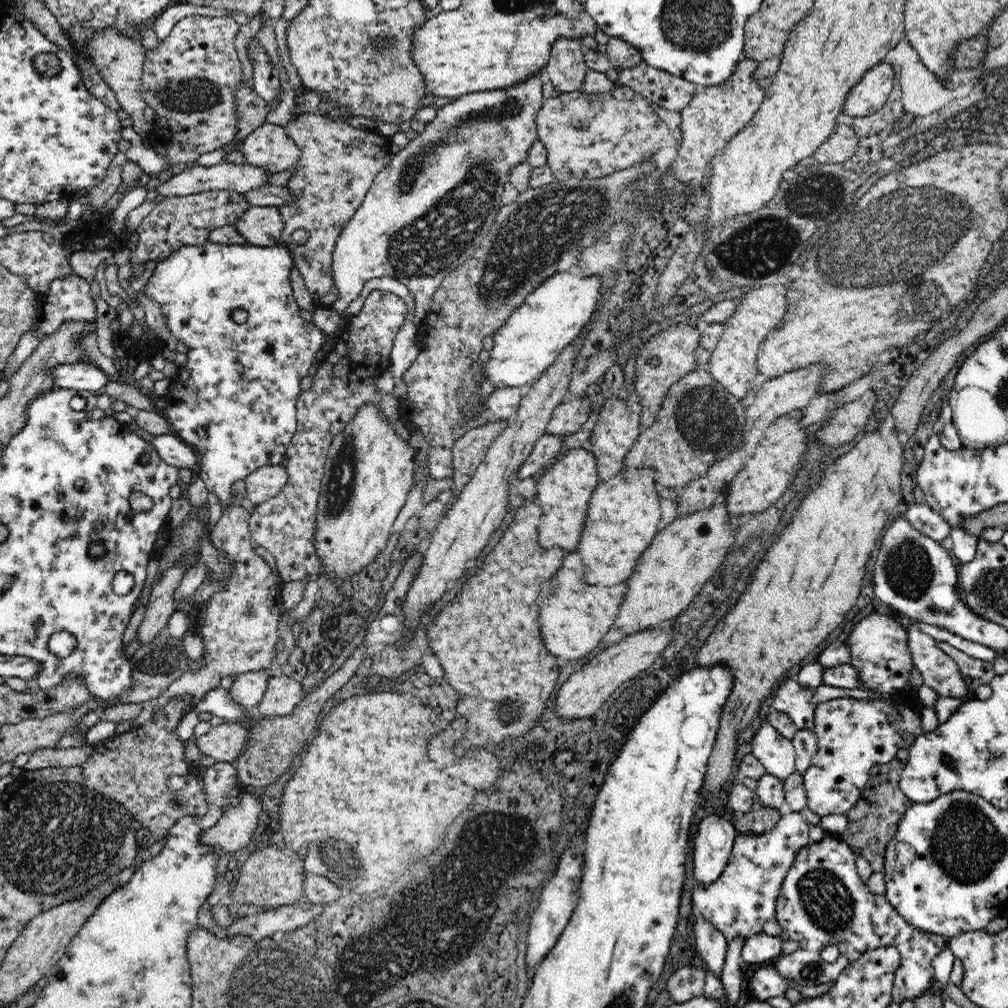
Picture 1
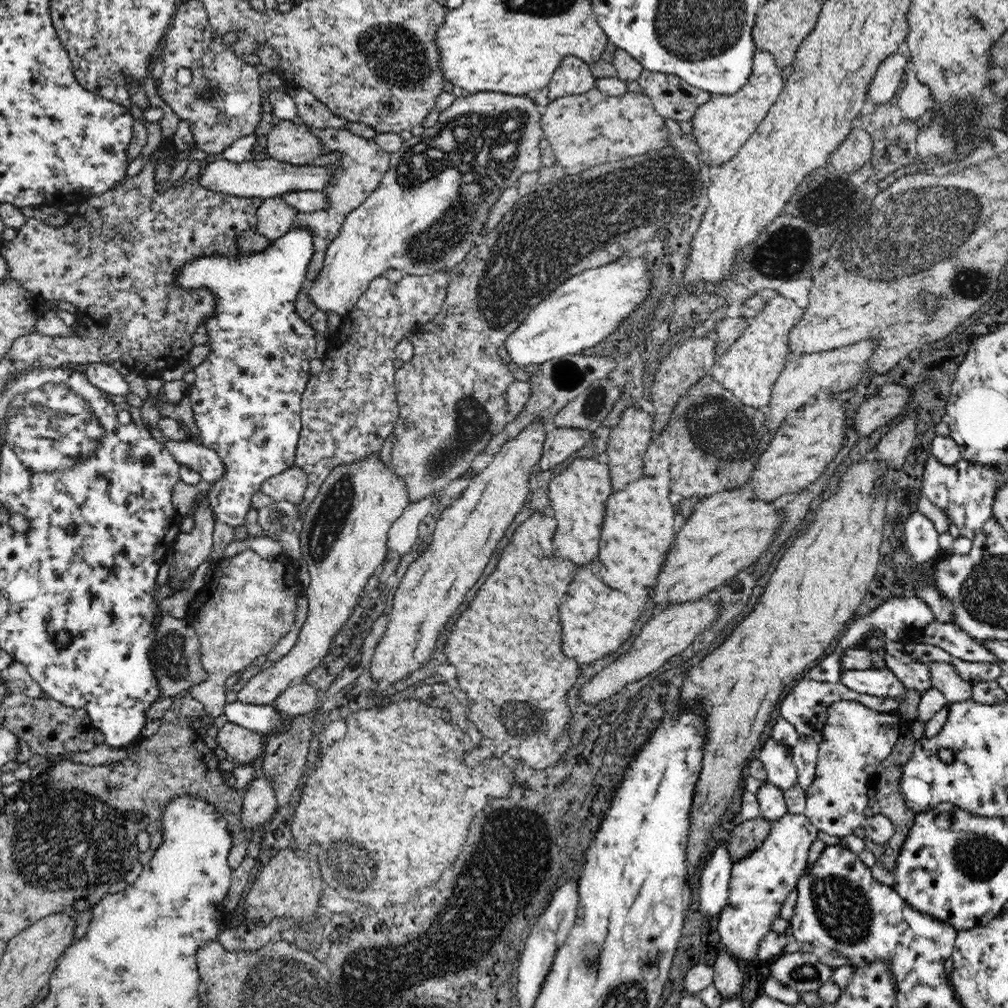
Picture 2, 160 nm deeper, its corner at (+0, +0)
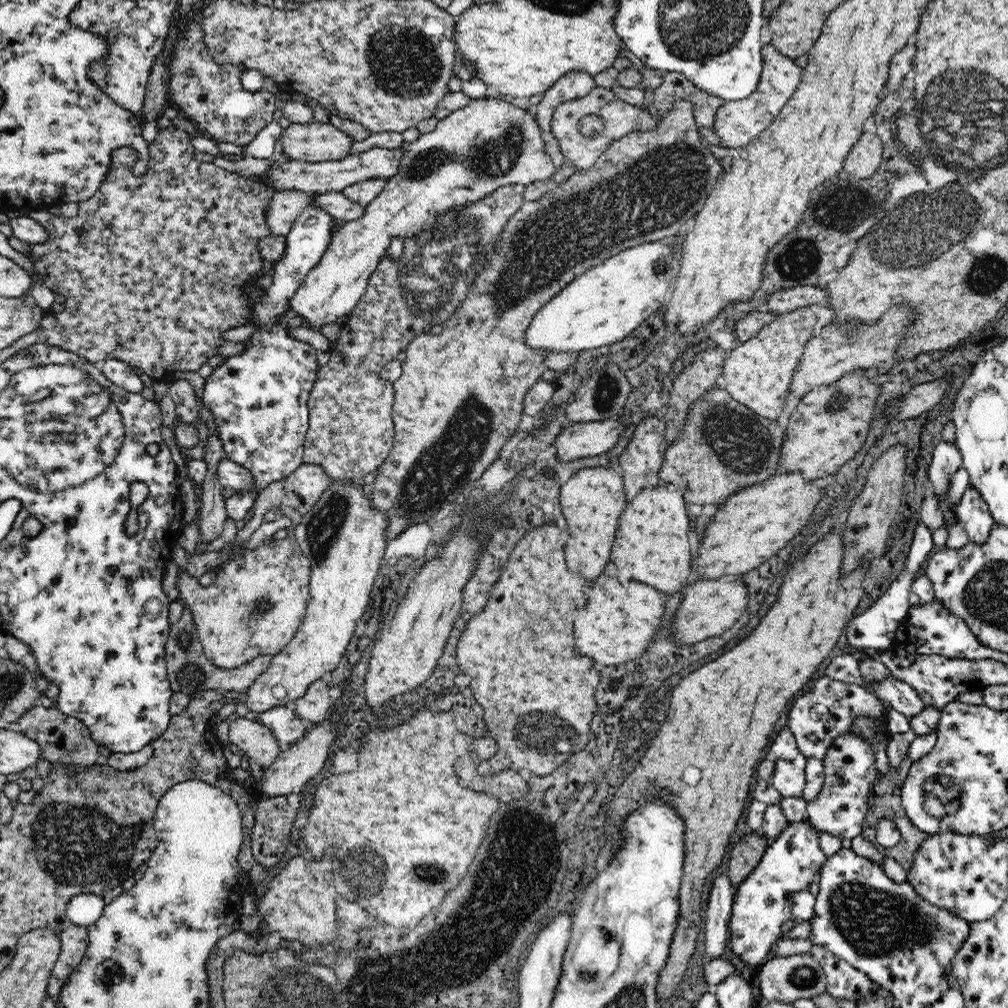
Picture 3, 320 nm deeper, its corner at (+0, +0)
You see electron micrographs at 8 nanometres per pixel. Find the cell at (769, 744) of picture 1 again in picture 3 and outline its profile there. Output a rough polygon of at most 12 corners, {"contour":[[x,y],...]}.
{"contour":[[775,759],[771,784],[783,797],[802,797],[804,761]]}

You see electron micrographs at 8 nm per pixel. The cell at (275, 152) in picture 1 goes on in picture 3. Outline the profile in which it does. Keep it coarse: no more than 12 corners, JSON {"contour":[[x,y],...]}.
{"contour":[[330,123],[288,124],[290,159],[342,160],[353,139]]}

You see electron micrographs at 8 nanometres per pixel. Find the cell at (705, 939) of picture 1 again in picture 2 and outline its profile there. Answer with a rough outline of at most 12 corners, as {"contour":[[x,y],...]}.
{"contour":[[716,950],[713,985],[723,1000],[740,996],[746,978],[728,950]]}

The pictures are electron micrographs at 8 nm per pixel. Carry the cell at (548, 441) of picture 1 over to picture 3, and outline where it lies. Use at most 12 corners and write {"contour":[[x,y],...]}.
{"contour":[[624,420],[572,423],[556,436],[555,459],[612,450]]}

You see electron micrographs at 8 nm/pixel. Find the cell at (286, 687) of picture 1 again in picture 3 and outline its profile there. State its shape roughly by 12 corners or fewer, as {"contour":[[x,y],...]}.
{"contour":[[314,682],[295,700],[296,714],[314,723],[334,705],[331,684]]}

